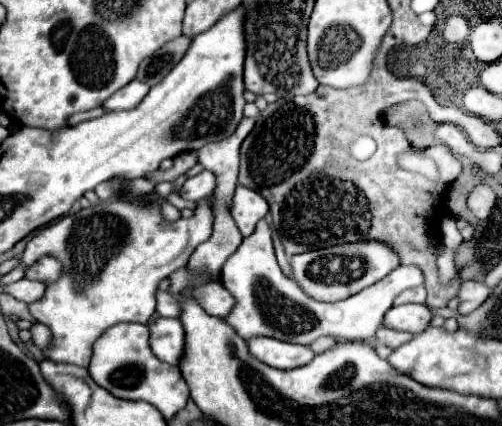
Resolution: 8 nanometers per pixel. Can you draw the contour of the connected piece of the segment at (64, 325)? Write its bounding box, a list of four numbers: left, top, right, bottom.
[21,199,216,367]

